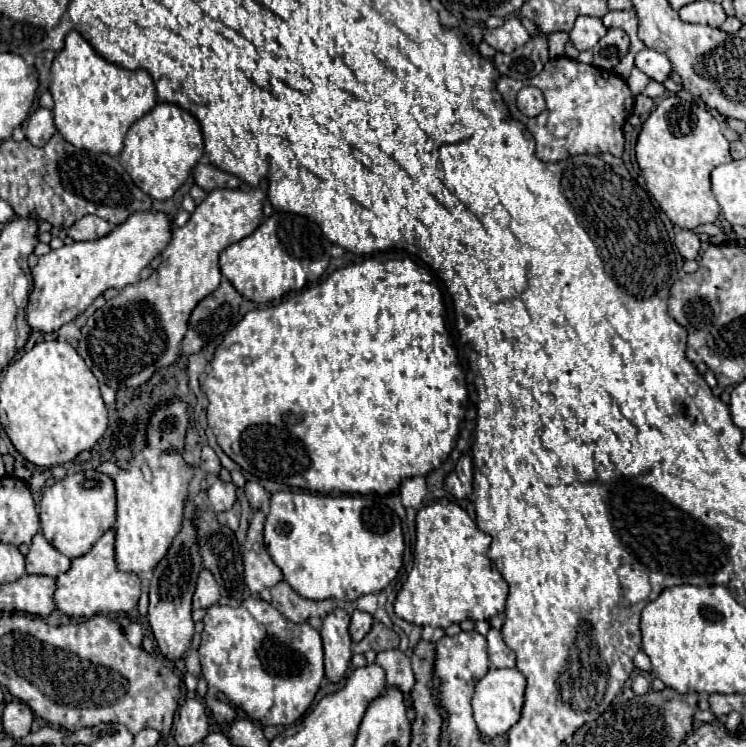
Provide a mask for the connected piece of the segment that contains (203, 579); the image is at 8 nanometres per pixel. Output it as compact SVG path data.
M203 569L197 579L197 589L193 593L193 609L209 609L217 601L219 601L219 587L213 575L209 575L209 571Z

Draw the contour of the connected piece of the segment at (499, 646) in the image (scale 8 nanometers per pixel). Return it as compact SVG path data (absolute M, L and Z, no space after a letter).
M491 627L487 633L487 641L489 641L489 661L495 667L515 667L515 653L505 645L499 629Z

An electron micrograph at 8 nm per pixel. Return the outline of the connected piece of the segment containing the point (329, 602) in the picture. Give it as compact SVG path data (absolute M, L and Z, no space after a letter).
M279 581L275 587L271 587L273 601L271 605L289 621L293 623L305 623L309 617L325 617L329 611L337 607L335 599L321 599L321 601L311 601L295 593L289 583Z

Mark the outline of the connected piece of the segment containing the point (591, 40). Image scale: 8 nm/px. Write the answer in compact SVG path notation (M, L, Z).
M579 15L573 29L569 31L569 39L571 39L575 49L587 51L587 49L593 49L597 45L597 41L601 39L601 35L605 35L605 31L607 29L603 27L601 19Z

